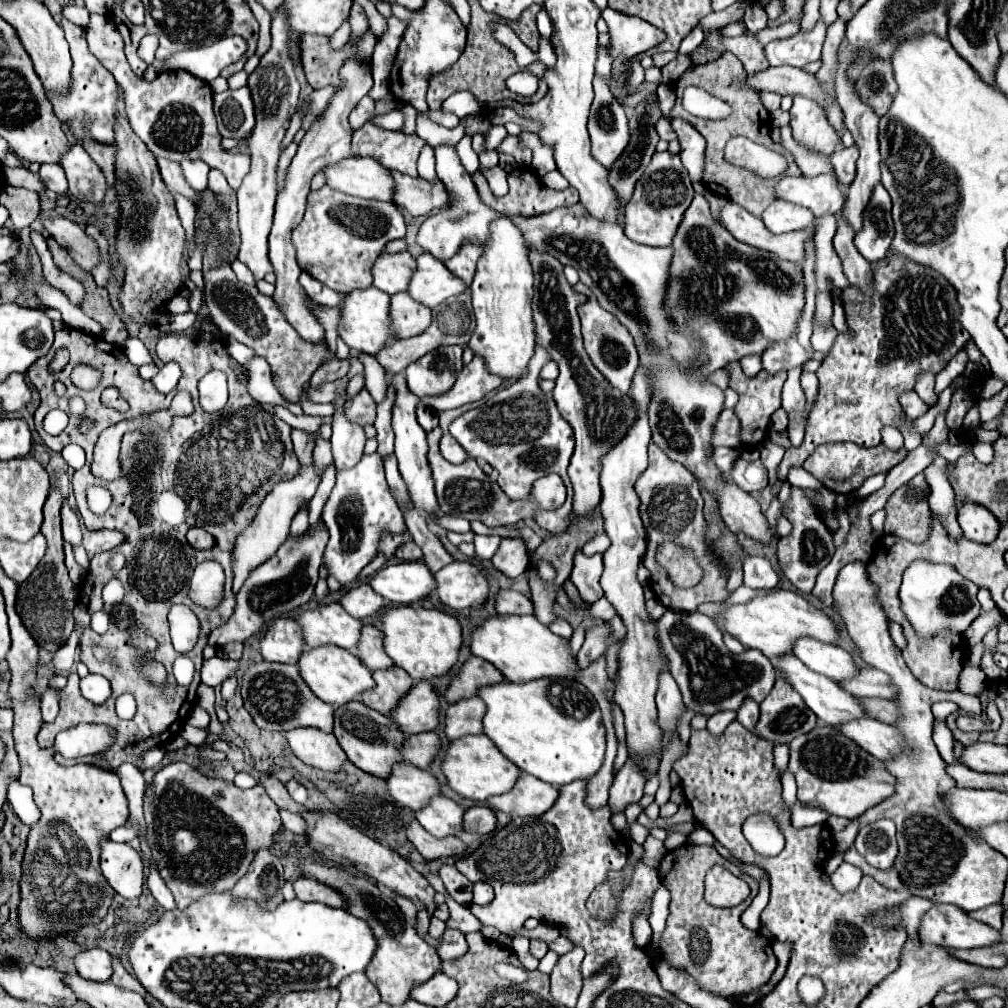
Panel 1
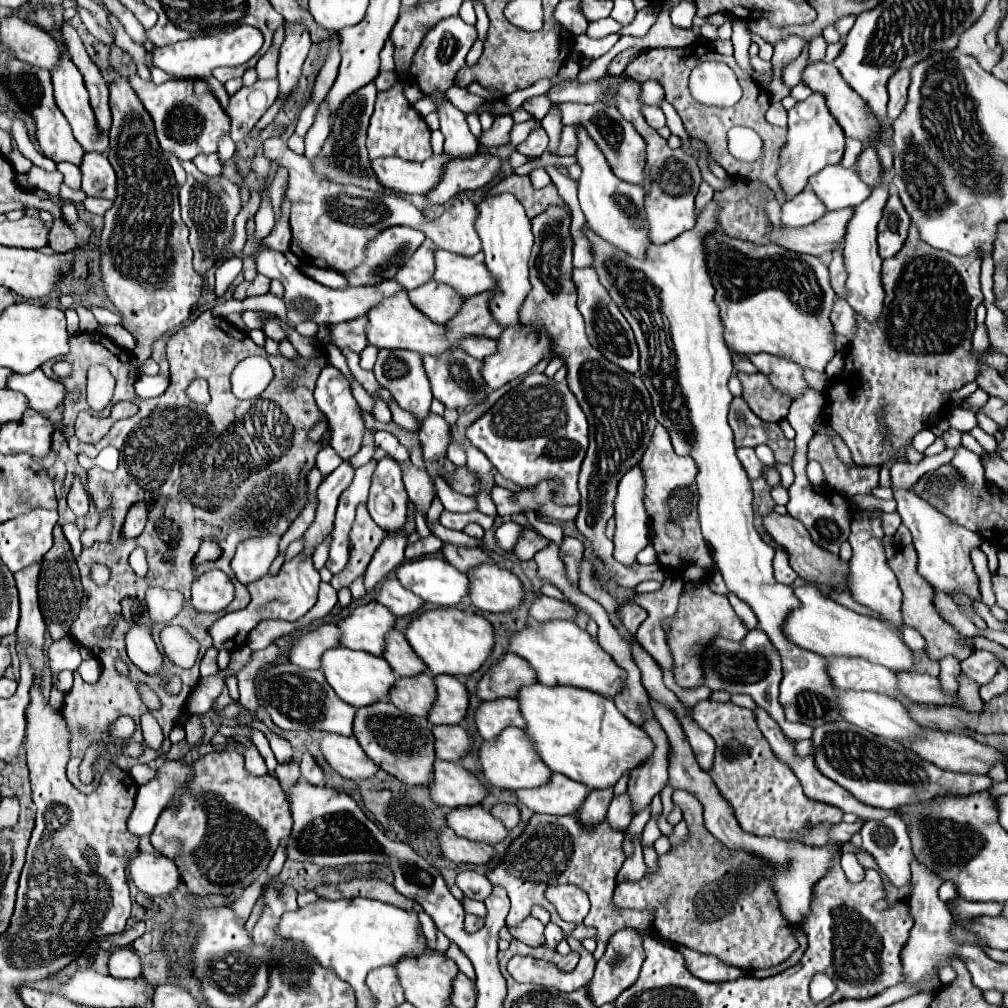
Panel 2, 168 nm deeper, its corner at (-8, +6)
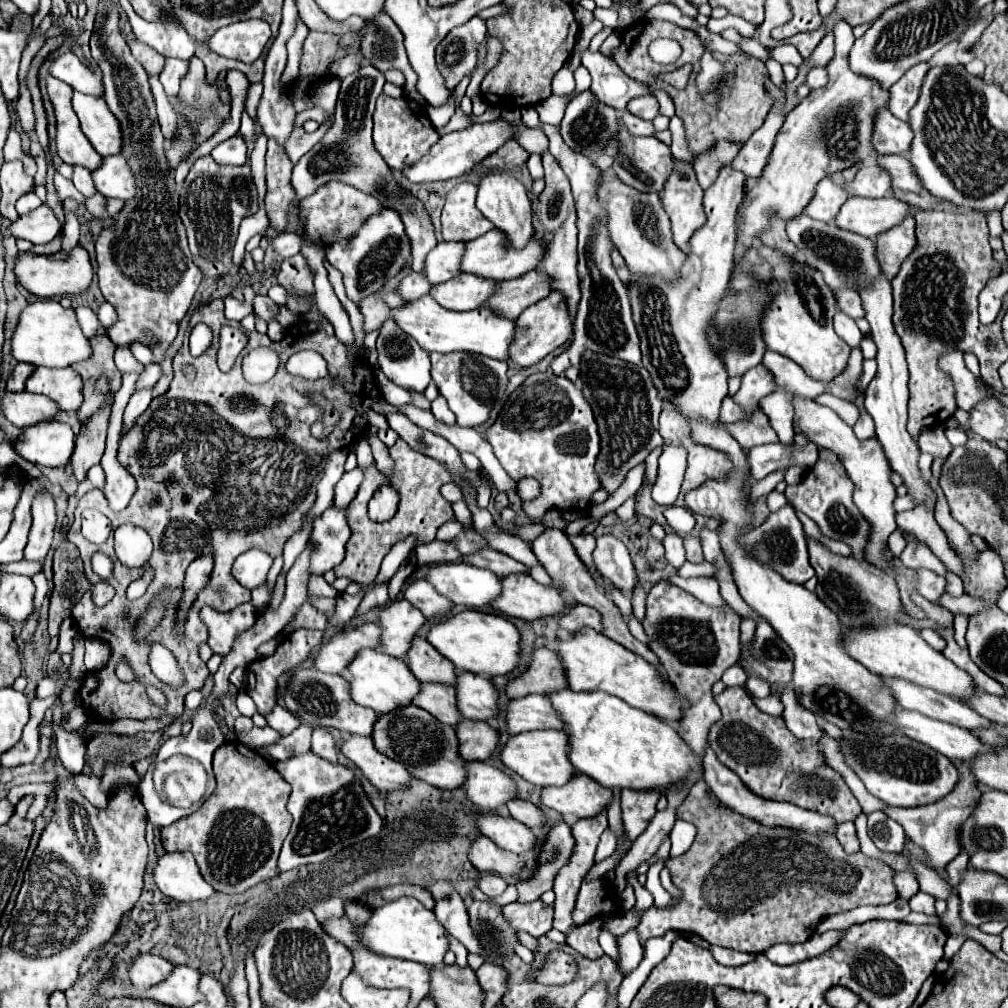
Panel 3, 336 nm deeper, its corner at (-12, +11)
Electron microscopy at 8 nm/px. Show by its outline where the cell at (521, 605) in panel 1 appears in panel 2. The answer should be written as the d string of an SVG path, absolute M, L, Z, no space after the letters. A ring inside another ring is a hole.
M537 596L529 608L529 616L537 622L547 622L547 620L573 620L575 610L567 602L559 602L549 596Z

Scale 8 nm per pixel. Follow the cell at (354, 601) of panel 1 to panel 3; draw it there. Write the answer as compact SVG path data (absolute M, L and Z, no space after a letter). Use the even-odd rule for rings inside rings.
M425 579L413 581L405 591L405 599L413 603L425 617L443 615L453 609L453 603L447 597L439 595L435 587L431 587L431 583L427 583Z

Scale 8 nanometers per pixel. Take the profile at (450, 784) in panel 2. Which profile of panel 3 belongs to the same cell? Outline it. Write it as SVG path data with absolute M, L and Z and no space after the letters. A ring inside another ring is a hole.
M471 761L465 769L467 781L463 789L467 791L469 801L479 805L483 811L495 811L499 807L505 807L511 799L517 797L515 781L501 769L485 761Z

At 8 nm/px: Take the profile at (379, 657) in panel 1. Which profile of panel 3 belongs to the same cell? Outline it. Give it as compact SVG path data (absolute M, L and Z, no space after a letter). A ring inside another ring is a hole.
M415 637L413 647L409 651L409 669L415 673L415 677L421 683L447 683L455 685L455 665L439 655L427 639Z

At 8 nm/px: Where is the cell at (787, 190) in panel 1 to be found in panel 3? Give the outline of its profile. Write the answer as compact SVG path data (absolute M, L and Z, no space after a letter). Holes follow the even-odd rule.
M879 165L861 167L853 185L845 185L843 181L841 185L847 193L851 193L853 189L853 195L859 197L885 197L891 193L891 175L887 175L887 171L883 171L883 167Z

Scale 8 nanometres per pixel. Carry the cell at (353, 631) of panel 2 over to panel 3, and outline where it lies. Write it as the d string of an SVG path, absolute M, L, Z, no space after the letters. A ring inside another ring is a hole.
M405 599L391 601L379 613L377 625L383 629L379 651L399 659L406 658L413 637L419 633L425 621L425 615L419 613L417 607L413 607Z

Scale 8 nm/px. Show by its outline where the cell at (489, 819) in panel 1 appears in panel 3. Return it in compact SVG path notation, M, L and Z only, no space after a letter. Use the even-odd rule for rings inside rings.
M515 799L515 801L511 801L507 807L509 807L511 815L513 815L517 821L525 823L525 825L531 827L531 829L539 829L539 827L543 827L545 821L547 821L547 815L545 815L539 807L535 807L533 803L529 803L529 801Z

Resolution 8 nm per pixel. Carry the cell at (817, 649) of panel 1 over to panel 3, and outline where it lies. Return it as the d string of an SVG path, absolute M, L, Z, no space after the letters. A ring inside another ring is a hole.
M883 679L883 681L885 681L885 685L889 685L897 703L903 709L919 711L921 715L927 715L931 719L939 719L939 721L945 721L945 723L951 723L951 725L957 725L957 727L963 727L969 731L993 725L993 721L989 721L987 717L981 717L969 705L965 705L957 699L939 695L937 691L919 687L915 683L903 681L903 679Z

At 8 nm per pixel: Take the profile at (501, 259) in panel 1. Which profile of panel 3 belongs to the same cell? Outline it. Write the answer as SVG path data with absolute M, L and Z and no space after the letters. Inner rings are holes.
M489 171L481 177L479 183L479 193L477 193L477 209L497 227L501 229L513 247L525 247L529 237L533 235L533 225L531 225L531 199L527 195L525 185L515 179L507 171Z

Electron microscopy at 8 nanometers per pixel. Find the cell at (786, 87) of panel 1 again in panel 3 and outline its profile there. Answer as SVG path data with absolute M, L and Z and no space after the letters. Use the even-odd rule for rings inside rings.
M889 109L879 111L873 129L873 147L881 155L909 155L913 131L911 127L897 119Z

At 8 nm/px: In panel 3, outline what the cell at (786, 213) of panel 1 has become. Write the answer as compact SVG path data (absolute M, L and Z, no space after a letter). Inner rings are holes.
M825 177L825 179L817 185L817 193L815 193L815 197L811 199L811 203L807 205L805 213L807 213L811 219L831 223L831 221L835 219L835 215L839 213L841 205L847 201L847 197L849 197L849 195L843 191L843 187L839 187L833 179Z

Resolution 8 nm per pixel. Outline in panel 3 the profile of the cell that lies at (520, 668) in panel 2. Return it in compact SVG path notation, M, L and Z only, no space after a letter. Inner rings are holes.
M547 647L535 649L531 657L531 667L517 679L509 681L507 695L511 699L527 697L533 693L551 695L551 691L567 689L567 677L559 655Z

